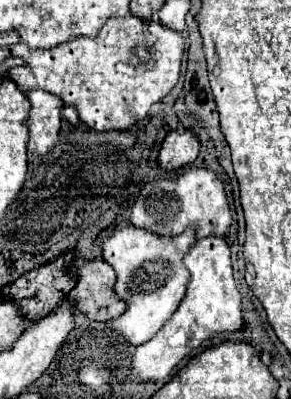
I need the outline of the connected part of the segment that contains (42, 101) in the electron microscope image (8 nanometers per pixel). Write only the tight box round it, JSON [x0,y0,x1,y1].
[25,90,63,156]

